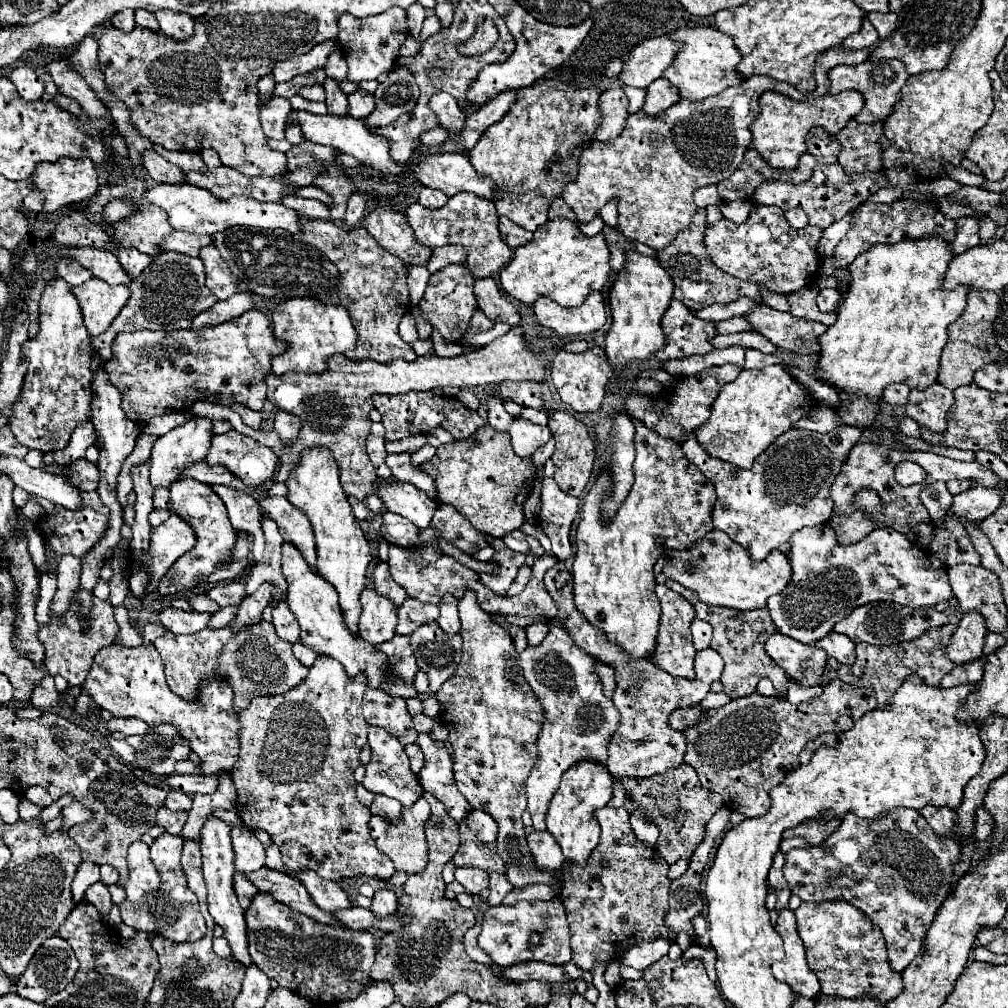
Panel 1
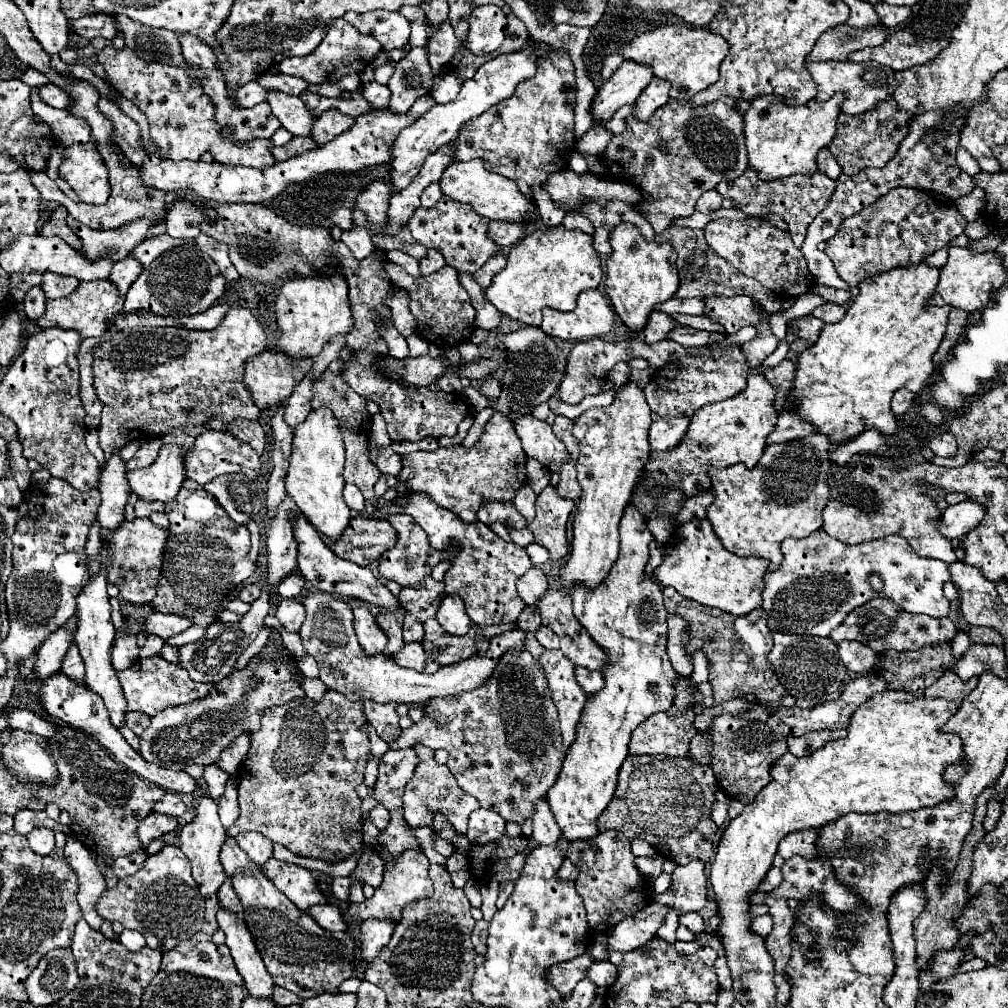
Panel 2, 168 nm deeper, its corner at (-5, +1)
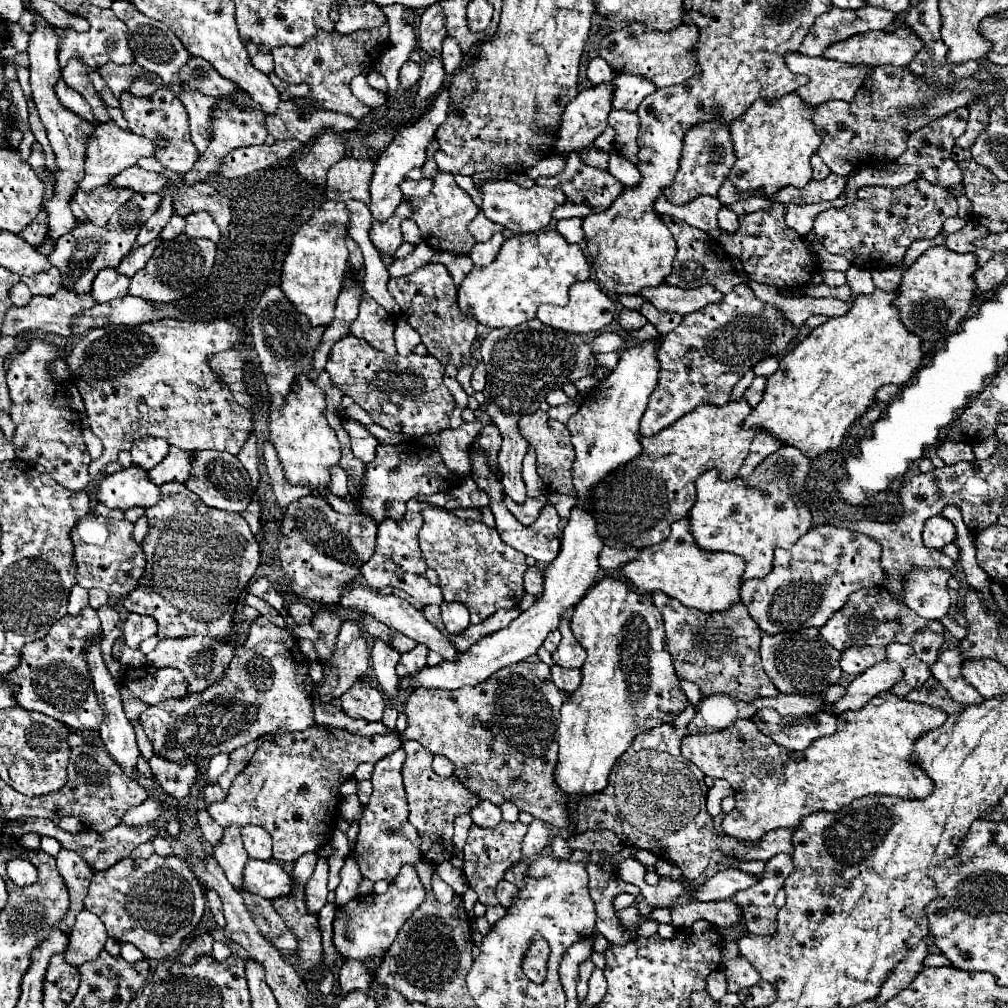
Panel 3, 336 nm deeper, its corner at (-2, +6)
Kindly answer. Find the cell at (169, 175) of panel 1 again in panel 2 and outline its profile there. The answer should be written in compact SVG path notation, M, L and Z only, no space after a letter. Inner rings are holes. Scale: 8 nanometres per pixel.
M106 97L100 99L98 109L114 123L114 137L120 145L120 149L126 153L126 157L136 163L142 165L142 159L146 159L146 149L142 147L142 137L140 137L140 129L138 123L134 123L130 117L126 117L112 101L108 101Z

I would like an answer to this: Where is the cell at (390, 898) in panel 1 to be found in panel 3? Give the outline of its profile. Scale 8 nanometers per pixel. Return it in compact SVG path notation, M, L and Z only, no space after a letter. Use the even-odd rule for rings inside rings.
M347 960L339 970L339 994L347 996L351 992L363 992L369 988L371 972L359 960Z

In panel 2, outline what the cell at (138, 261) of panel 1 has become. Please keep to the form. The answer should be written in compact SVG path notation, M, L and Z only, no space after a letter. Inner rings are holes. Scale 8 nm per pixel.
M128 255L126 259L120 259L114 263L110 281L118 287L120 295L126 295L130 285L138 279L140 271L142 271L142 263L138 263L138 259L132 259L132 255Z

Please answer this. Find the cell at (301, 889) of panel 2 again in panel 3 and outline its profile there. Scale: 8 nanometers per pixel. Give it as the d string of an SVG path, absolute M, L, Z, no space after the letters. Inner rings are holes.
M247 860L243 868L243 890L261 898L281 898L291 892L291 878L275 860Z

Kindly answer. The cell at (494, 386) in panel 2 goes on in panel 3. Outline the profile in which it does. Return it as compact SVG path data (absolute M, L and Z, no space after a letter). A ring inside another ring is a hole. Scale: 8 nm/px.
M483 362L475 364L475 368L473 368L471 388L473 388L473 390L483 390L483 388L485 388L485 366L483 366Z

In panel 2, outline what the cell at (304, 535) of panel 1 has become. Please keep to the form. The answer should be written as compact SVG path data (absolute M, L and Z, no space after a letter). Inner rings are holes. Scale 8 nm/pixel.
M302 513L294 515L294 539L298 543L298 569L314 589L330 595L338 595L338 597L356 597L356 599L374 603L386 611L392 611L398 607L400 601L384 587L384 583L378 577L374 577L374 573L368 567L358 567L356 563L350 563L334 555L334 551L326 547L318 531L314 531L314 525Z

